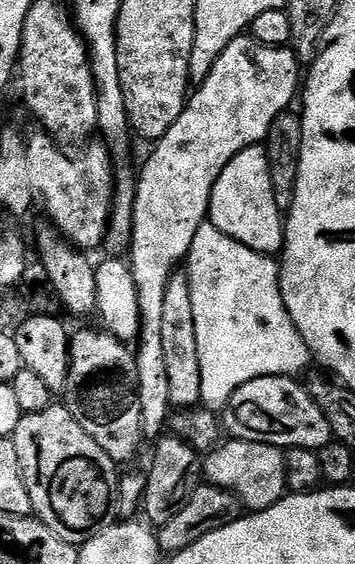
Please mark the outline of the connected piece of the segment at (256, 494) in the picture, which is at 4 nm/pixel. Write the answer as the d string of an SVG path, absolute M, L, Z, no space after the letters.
M225 440L218 445L217 449L210 450L205 462L205 474L210 483L224 490L230 490L241 502L242 507L250 511L265 510L269 506L286 497L287 487L285 484L285 450L279 447L268 446L265 443L243 442Z

